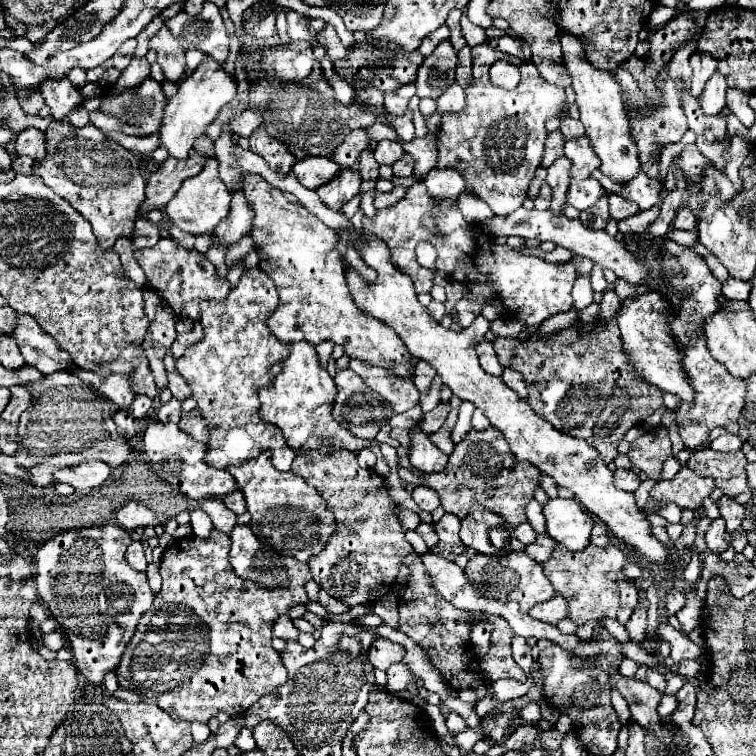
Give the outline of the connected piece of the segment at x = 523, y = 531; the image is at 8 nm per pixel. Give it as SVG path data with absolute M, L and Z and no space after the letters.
M530 523L518 525L518 527L516 527L516 535L518 535L518 539L520 539L524 545L534 543L534 539L536 539L536 533L534 533L534 529L530 527Z

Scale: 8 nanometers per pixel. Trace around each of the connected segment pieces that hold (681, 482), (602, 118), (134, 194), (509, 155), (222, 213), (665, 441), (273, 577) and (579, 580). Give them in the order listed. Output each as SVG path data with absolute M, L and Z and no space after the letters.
M682 467L674 475L674 479L658 481L650 497L660 501L674 501L682 509L698 509L714 489L716 489L714 479L698 477L690 467Z
M560 33L560 43L562 43L562 51L564 51L564 63L572 77L572 87L576 91L576 105L580 109L580 121L586 129L586 137L588 137L594 153L602 161L600 171L606 177L614 179L614 183L624 185L626 181L634 179L640 173L640 161L636 155L638 149L628 133L628 119L626 119L626 115L624 115L626 111L622 107L622 87L612 73L594 69L586 61L584 45L578 37Z
M54 121L46 131L46 143L54 151L44 161L36 161L34 173L92 223L98 245L110 249L120 237L134 239L134 221L146 197L146 173L140 157L106 139L94 125L72 129L66 121Z
M486 43L472 47L472 85L464 89L466 107L442 117L436 167L458 169L466 187L484 199L496 215L510 215L522 207L528 183L540 167L548 137L544 125L550 117L560 115L560 105L566 103L566 97L564 89L548 83L534 63L522 61L516 61L522 79L514 91L492 85L488 71L498 59L508 59L508 55L494 51Z
M208 157L202 173L198 173L198 177L190 177L190 181L184 181L174 199L170 199L170 203L166 205L166 215L182 231L200 235L212 231L230 213L230 199L232 195L228 187L218 177L218 161Z
M658 427L652 433L644 433L632 443L628 457L636 469L648 475L648 479L658 481L662 463L670 457L668 431L664 427Z
M238 525L230 537L230 563L238 577L262 583L266 587L282 585L286 581L286 571L282 569L278 553L266 549L248 525Z
M556 545L550 561L544 563L544 573L554 585L554 589L568 601L570 619L578 625L584 625L592 619L616 619L618 611L618 587L616 581L624 579L622 567L626 555L616 545L596 547L588 545L582 553L568 551L564 545Z

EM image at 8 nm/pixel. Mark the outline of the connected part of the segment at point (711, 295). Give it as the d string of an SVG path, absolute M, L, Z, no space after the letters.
M664 241L660 245L660 249L672 253L674 257L678 257L680 265L682 265L682 275L670 277L670 285L676 293L686 293L686 289L690 291L688 299L682 303L682 311L680 313L672 313L672 317L668 319L670 327L672 327L672 335L678 341L678 345L682 345L682 355L684 355L684 369L688 375L690 385L696 391L694 403L682 403L676 413L678 425L680 425L680 437L682 441L686 441L686 447L698 447L706 441L708 433L714 427L724 427L728 433L738 433L738 417L740 411L744 407L744 395L746 395L746 381L744 379L736 379L732 377L724 365L720 365L708 351L706 347L706 339L702 333L702 321L706 317L710 317L712 313L720 311L720 303L718 303L718 295L720 295L720 281L710 273L706 261L696 255L694 251L690 251L684 245L678 245L674 241Z

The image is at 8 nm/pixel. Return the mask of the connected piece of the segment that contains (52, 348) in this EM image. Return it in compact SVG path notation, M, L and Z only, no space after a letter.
M18 313L14 339L18 341L26 365L36 367L40 373L50 375L56 371L74 369L74 361L70 359L70 355L58 349L58 343L48 333L44 333L30 315Z

